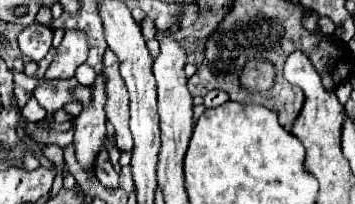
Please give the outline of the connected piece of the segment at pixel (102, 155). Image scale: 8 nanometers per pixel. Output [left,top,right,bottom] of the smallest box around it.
[95,150,119,188]

